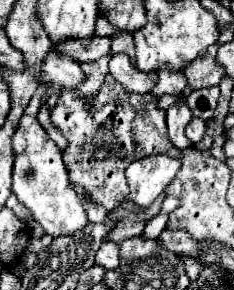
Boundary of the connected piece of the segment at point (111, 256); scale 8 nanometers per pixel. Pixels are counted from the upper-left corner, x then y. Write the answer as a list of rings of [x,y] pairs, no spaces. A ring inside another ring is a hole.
[[[104,242],[96,252],[96,264],[106,270],[116,270],[120,266],[120,248],[114,242]]]

